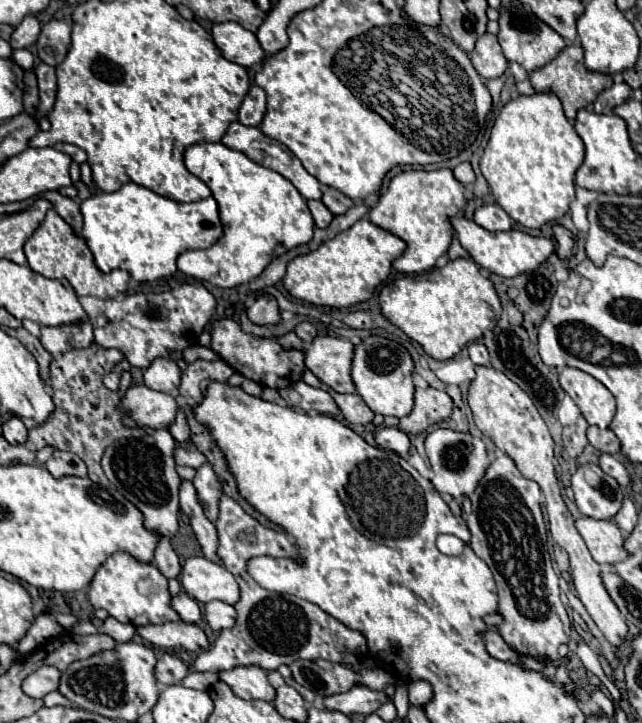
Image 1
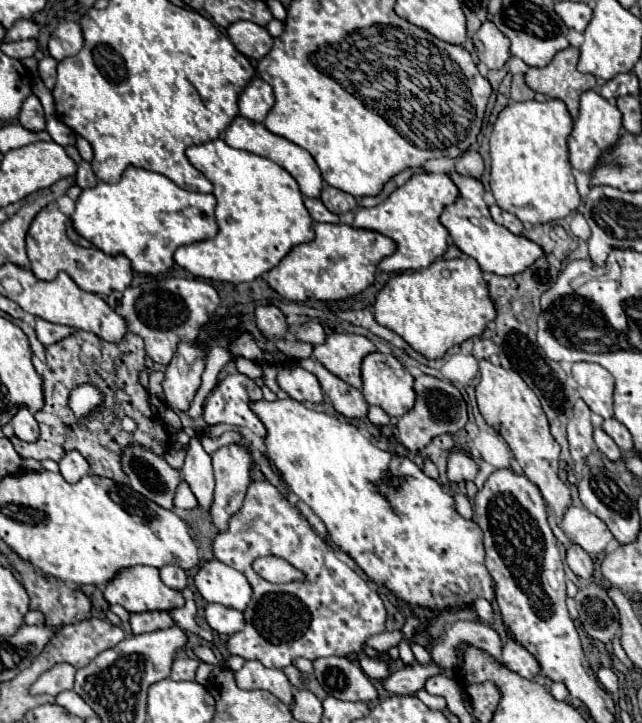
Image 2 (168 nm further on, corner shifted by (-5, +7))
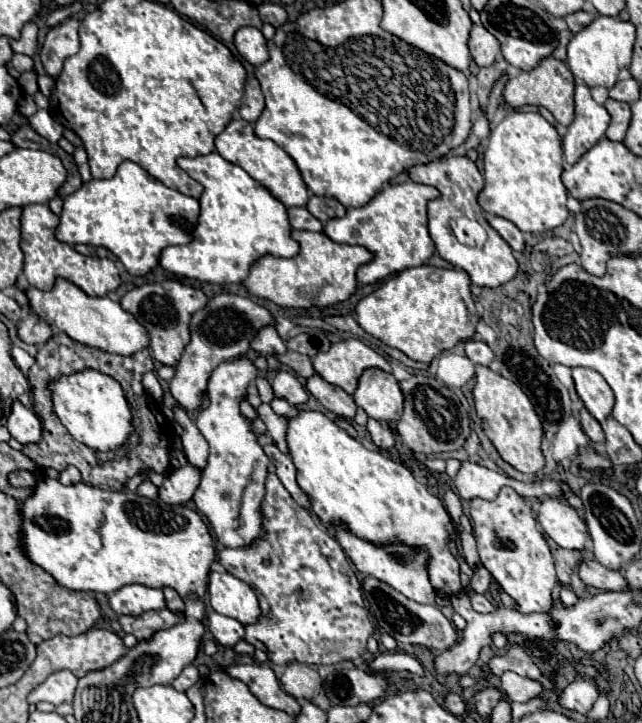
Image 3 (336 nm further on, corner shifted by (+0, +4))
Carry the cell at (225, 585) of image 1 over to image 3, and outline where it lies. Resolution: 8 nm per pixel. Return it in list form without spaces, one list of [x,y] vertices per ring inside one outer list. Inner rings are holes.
[[[209,573],[209,603],[211,607],[239,623],[253,623],[259,617],[259,603],[255,591],[231,573]]]

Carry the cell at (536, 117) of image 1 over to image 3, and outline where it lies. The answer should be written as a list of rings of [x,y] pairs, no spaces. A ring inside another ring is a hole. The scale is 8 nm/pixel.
[[[511,111],[491,129],[489,147],[483,159],[485,187],[479,193],[479,205],[485,213],[509,219],[521,231],[551,231],[569,215],[565,207],[567,189],[561,181],[561,173],[563,149],[557,129],[545,117],[541,117],[541,113]]]

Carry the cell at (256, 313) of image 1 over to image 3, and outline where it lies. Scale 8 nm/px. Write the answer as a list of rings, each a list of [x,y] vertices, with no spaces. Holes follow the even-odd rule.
[[[265,325],[263,329],[259,329],[259,333],[255,335],[255,339],[251,341],[251,347],[257,353],[263,355],[271,355],[271,353],[285,353],[285,341],[279,337],[279,333],[275,331],[275,325]]]

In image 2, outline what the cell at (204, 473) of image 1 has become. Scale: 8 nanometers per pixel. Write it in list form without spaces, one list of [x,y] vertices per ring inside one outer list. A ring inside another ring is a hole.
[[[230,444],[212,454],[212,466],[216,488],[210,516],[214,526],[224,532],[228,528],[228,520],[242,508],[246,490],[252,484],[252,456],[246,446]]]

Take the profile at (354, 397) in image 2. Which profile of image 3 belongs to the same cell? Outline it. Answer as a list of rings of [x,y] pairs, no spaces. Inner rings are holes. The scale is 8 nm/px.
[[[313,375],[307,379],[307,391],[329,411],[333,411],[341,419],[353,419],[357,405],[349,393],[327,383],[321,375]]]

